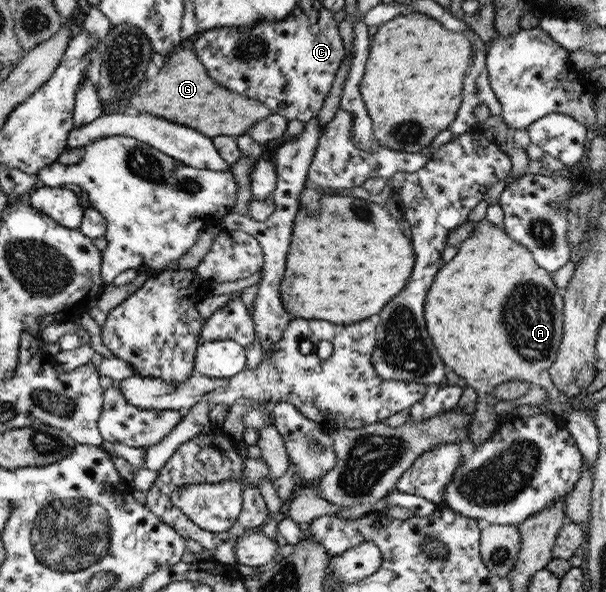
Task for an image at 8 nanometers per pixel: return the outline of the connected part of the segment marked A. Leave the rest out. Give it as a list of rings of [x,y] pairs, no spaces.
[[[486,218],[476,223],[476,230],[474,230],[468,238],[465,238],[459,244],[458,248],[460,248],[460,250],[458,250],[456,258],[450,260],[450,262],[446,262],[446,264],[440,268],[440,274],[436,274],[434,284],[432,284],[432,288],[430,288],[430,292],[428,292],[428,298],[426,298],[426,308],[424,308],[424,312],[426,312],[426,324],[428,324],[427,332],[430,334],[436,352],[440,355],[440,358],[444,361],[448,370],[456,372],[456,374],[466,380],[468,387],[476,390],[478,399],[476,402],[475,413],[470,422],[470,447],[478,447],[478,445],[483,444],[491,436],[502,419],[498,417],[496,412],[494,412],[494,404],[497,404],[499,400],[492,394],[500,384],[520,380],[529,383],[531,386],[538,385],[545,390],[550,400],[559,403],[566,403],[571,398],[575,397],[568,397],[560,393],[548,372],[550,366],[552,366],[552,362],[556,360],[558,348],[560,348],[563,339],[563,297],[558,294],[558,288],[555,286],[550,273],[538,266],[526,246],[514,242],[514,240],[512,240],[503,229],[494,226],[494,224],[490,224]]]

